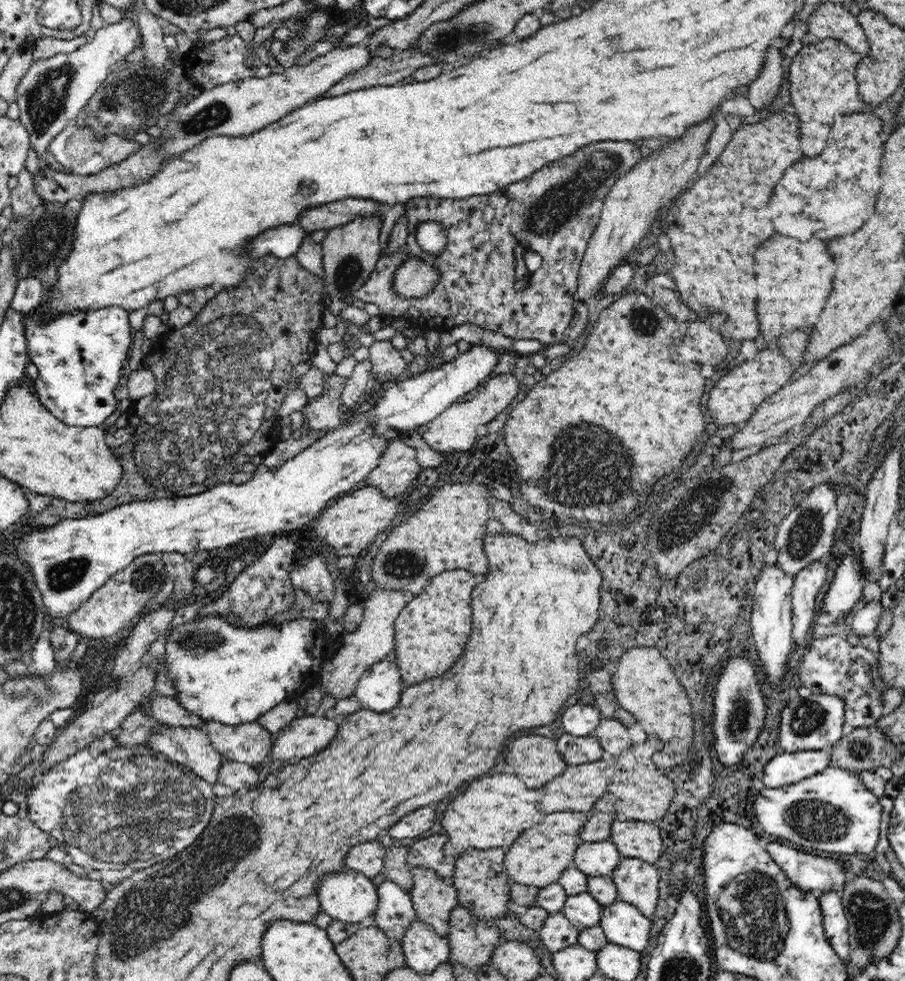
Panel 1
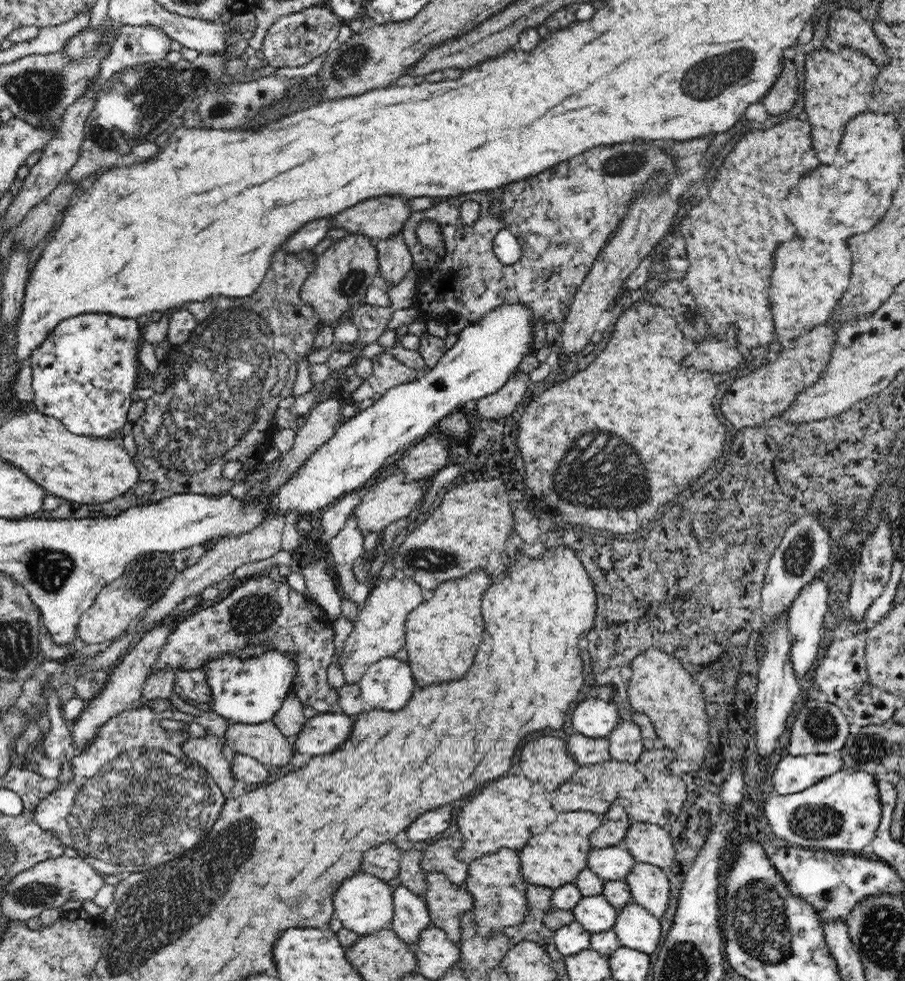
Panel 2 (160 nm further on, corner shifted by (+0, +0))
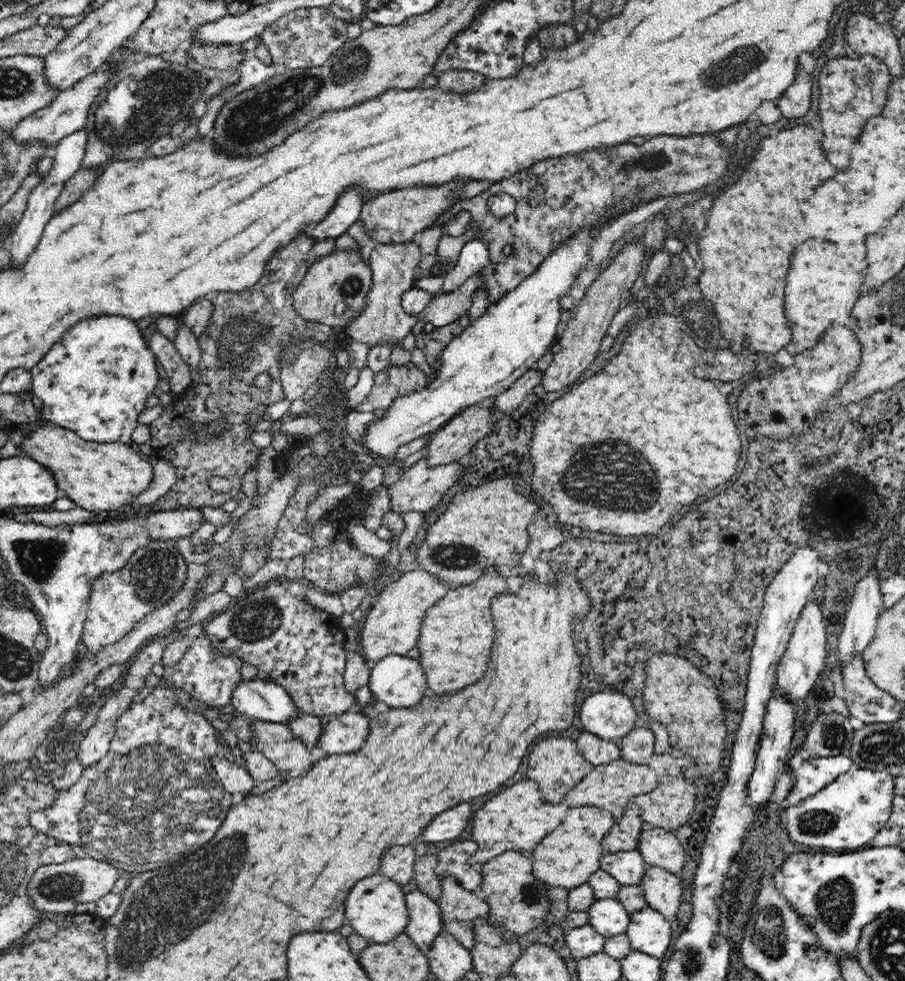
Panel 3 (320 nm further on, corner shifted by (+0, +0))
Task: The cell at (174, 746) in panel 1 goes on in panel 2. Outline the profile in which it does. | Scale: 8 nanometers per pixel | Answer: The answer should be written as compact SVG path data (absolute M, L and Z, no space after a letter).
M207 734L207 736L203 738L190 738L182 744L182 751L184 751L186 756L191 760L198 762L198 765L204 768L210 776L212 776L223 793L232 790L235 780L234 775L232 775L231 762L228 759L226 760L222 753L222 739L210 734Z

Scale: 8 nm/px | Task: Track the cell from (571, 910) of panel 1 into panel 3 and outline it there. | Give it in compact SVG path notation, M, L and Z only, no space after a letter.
M616 898L597 899L587 910L588 923L607 938L626 934L631 914Z

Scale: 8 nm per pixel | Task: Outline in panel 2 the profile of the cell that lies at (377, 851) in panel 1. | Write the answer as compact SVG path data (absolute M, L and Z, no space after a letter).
M393 842L392 844L382 844L378 848L372 848L362 858L363 872L388 882L388 880L398 877L399 862L403 854Z

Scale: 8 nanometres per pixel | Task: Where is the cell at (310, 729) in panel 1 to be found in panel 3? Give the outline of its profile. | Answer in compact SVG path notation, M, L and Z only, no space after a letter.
M359 710L347 711L325 726L316 747L332 755L354 752L370 735L369 721Z

